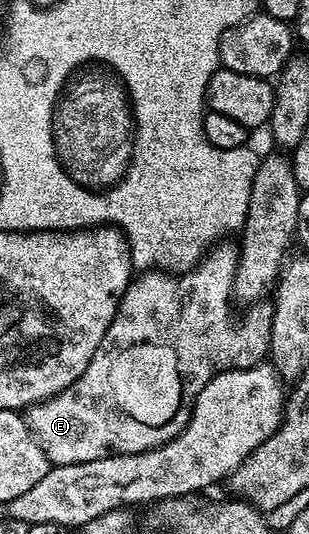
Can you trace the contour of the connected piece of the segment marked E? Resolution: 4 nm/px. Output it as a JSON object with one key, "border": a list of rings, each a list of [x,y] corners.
{"border":[[[220,243],[208,250],[200,258],[196,268],[188,270],[187,273],[179,275],[171,271],[144,271],[135,279],[129,281],[128,289],[124,292],[124,297],[120,300],[120,306],[116,308],[116,317],[110,323],[106,335],[102,335],[102,343],[98,343],[98,351],[94,351],[94,359],[86,363],[86,371],[70,387],[66,387],[57,394],[45,401],[40,401],[36,405],[29,405],[26,410],[26,420],[32,434],[36,436],[38,447],[46,455],[46,459],[52,465],[73,465],[74,463],[86,463],[94,459],[103,457],[114,457],[117,453],[141,453],[147,449],[157,449],[167,441],[172,441],[183,429],[188,426],[188,420],[192,418],[192,408],[196,406],[196,397],[210,383],[210,379],[218,373],[225,373],[231,369],[249,369],[251,365],[259,365],[269,356],[272,348],[272,305],[266,303],[256,303],[252,309],[240,322],[237,323],[232,318],[232,284],[236,274],[236,259],[238,249],[235,244]]]}

